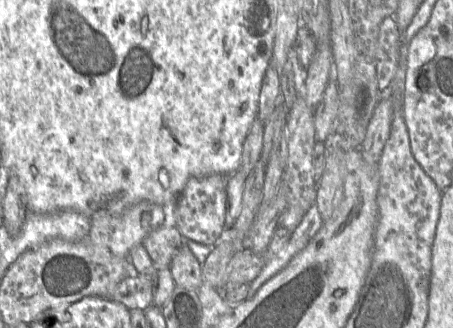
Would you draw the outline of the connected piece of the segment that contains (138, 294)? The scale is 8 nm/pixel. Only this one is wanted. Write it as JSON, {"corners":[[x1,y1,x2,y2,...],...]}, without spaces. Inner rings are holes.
{"corners":[[136,276,121,281,107,298,124,304,128,309,146,310,153,305,152,280]]}

